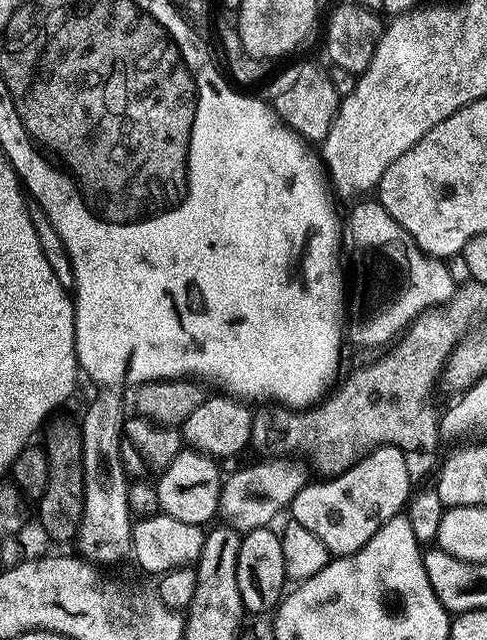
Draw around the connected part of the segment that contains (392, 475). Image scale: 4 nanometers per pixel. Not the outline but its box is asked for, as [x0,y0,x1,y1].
[289,446,412,555]

